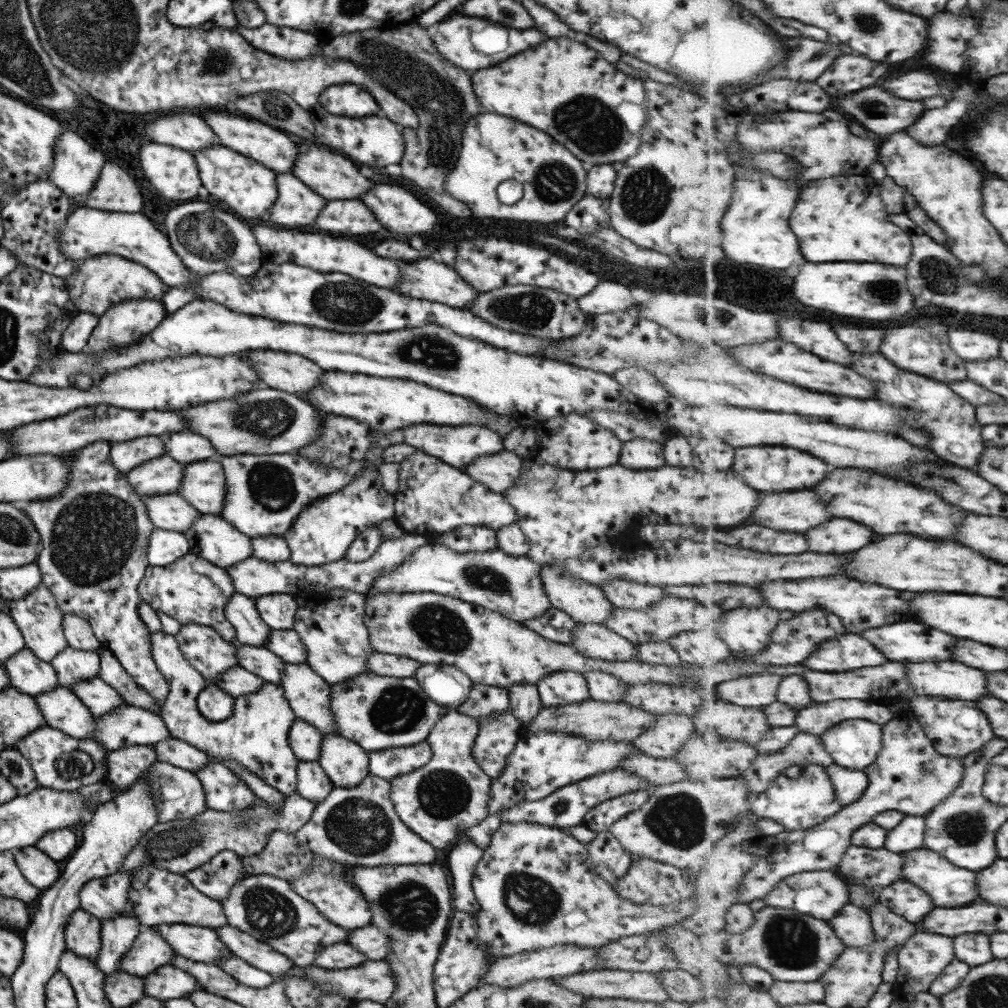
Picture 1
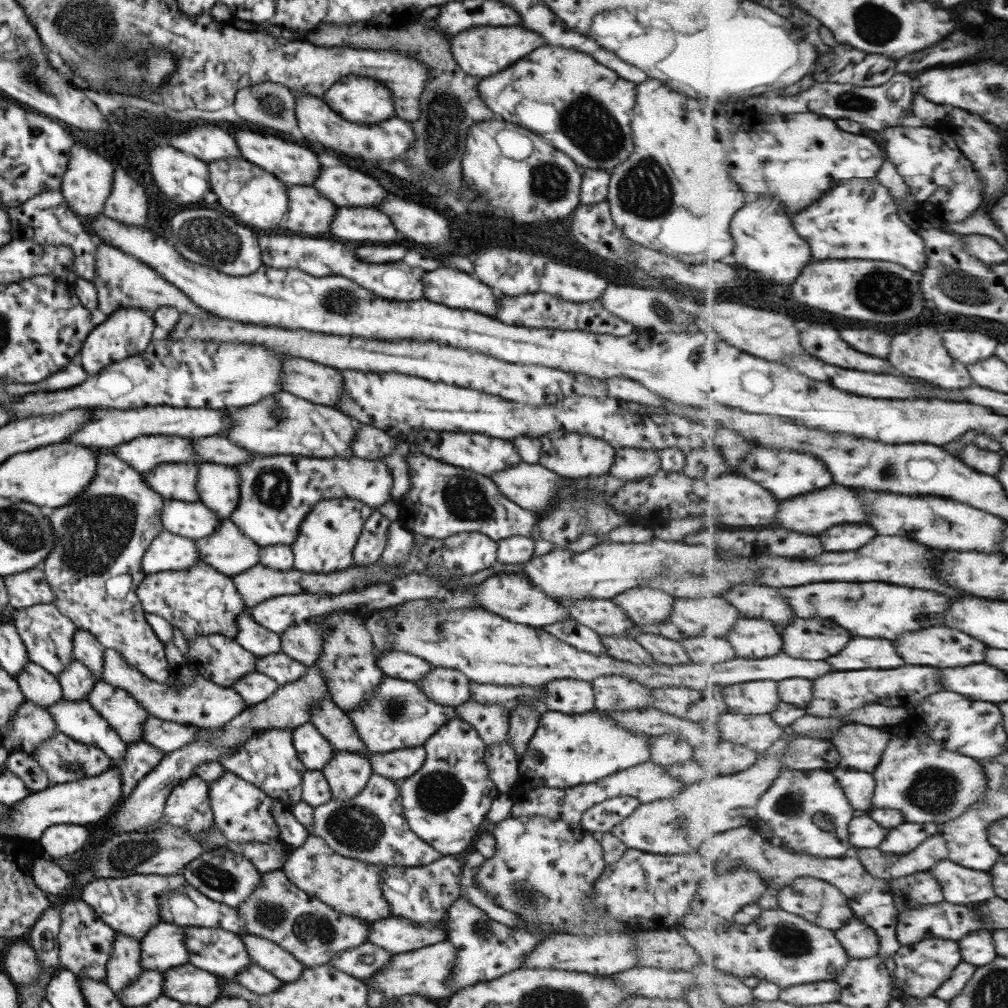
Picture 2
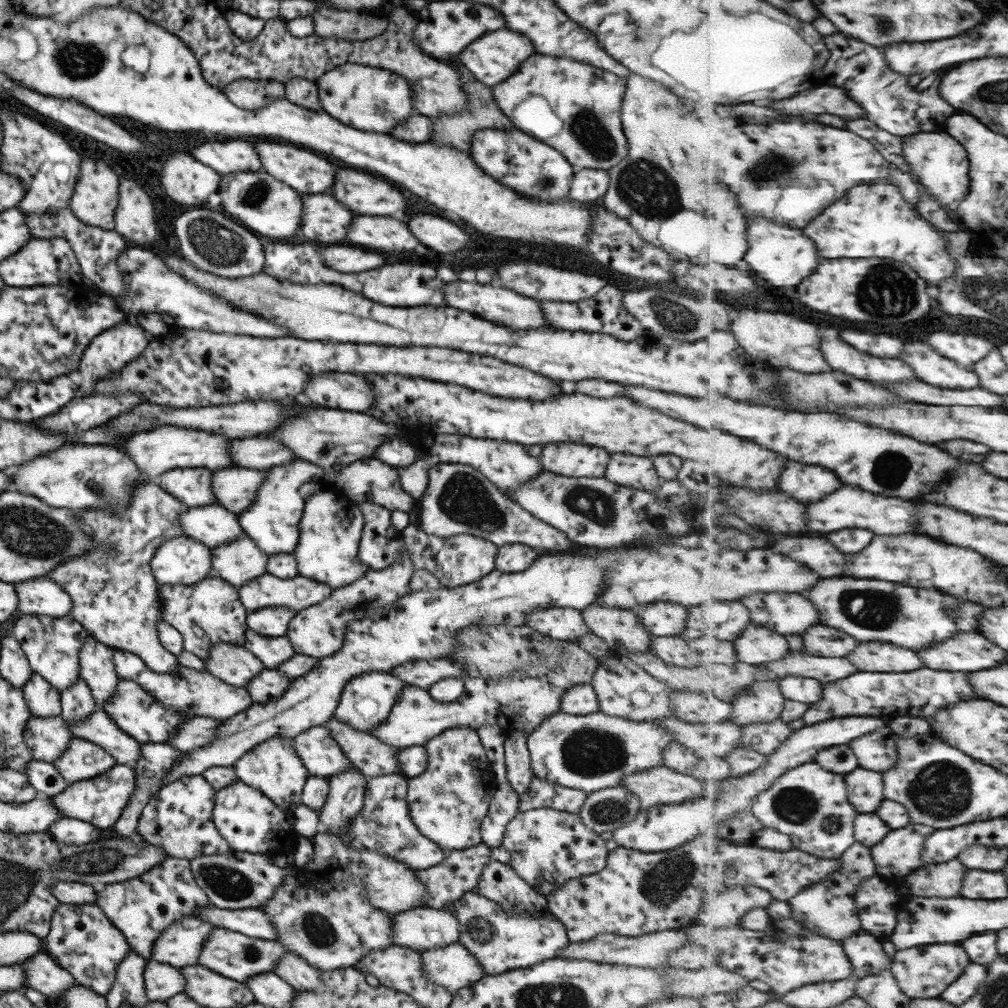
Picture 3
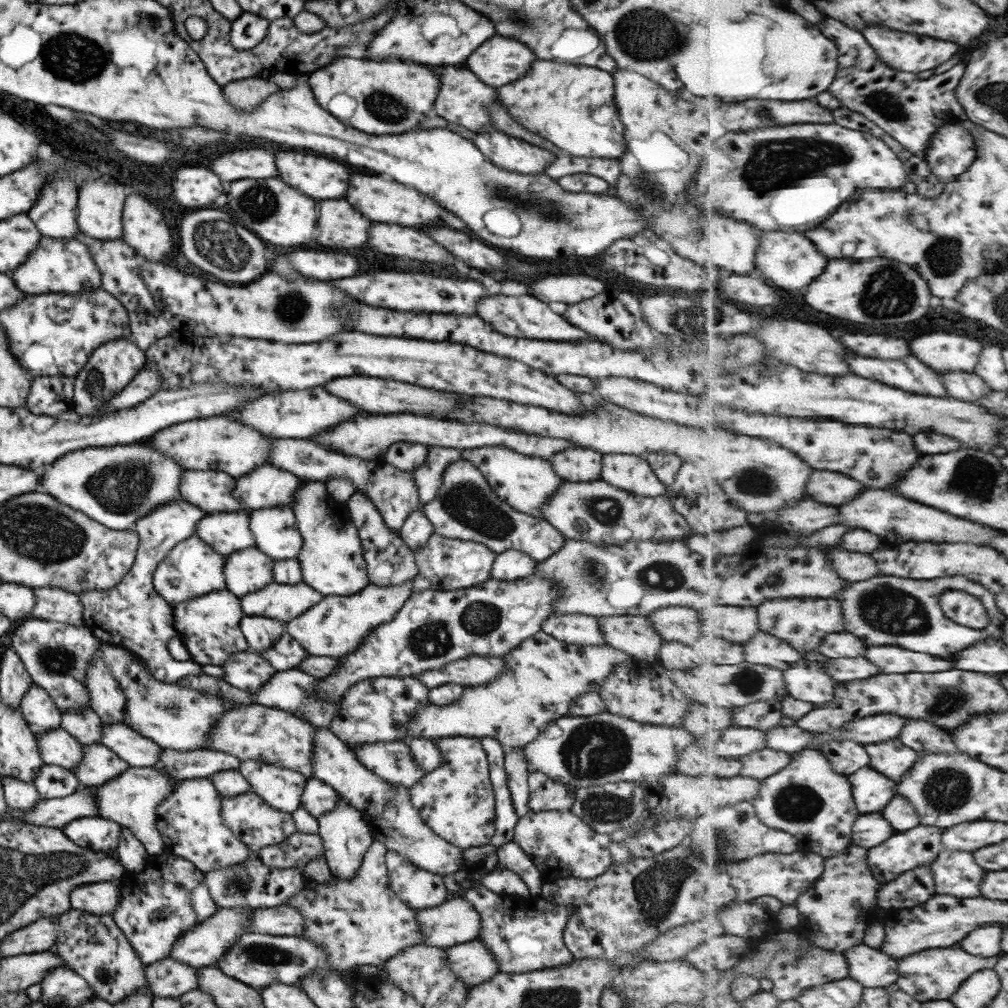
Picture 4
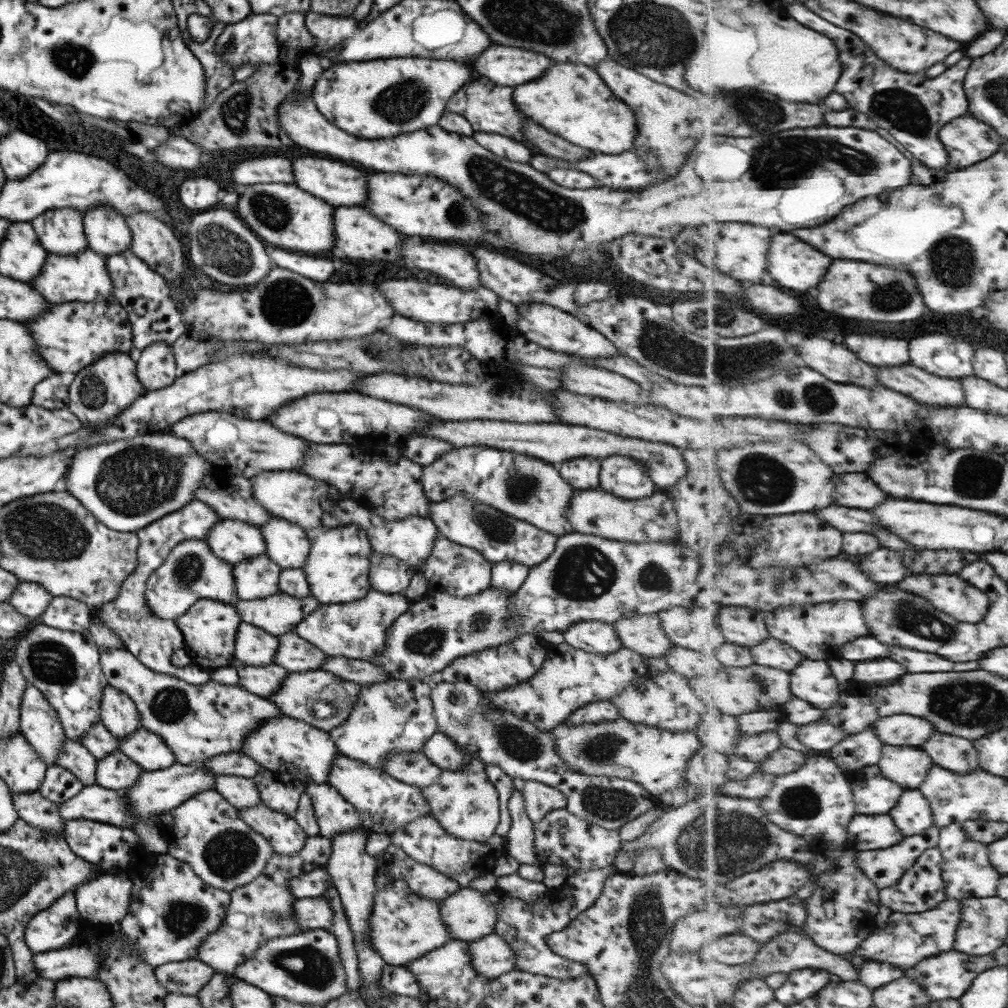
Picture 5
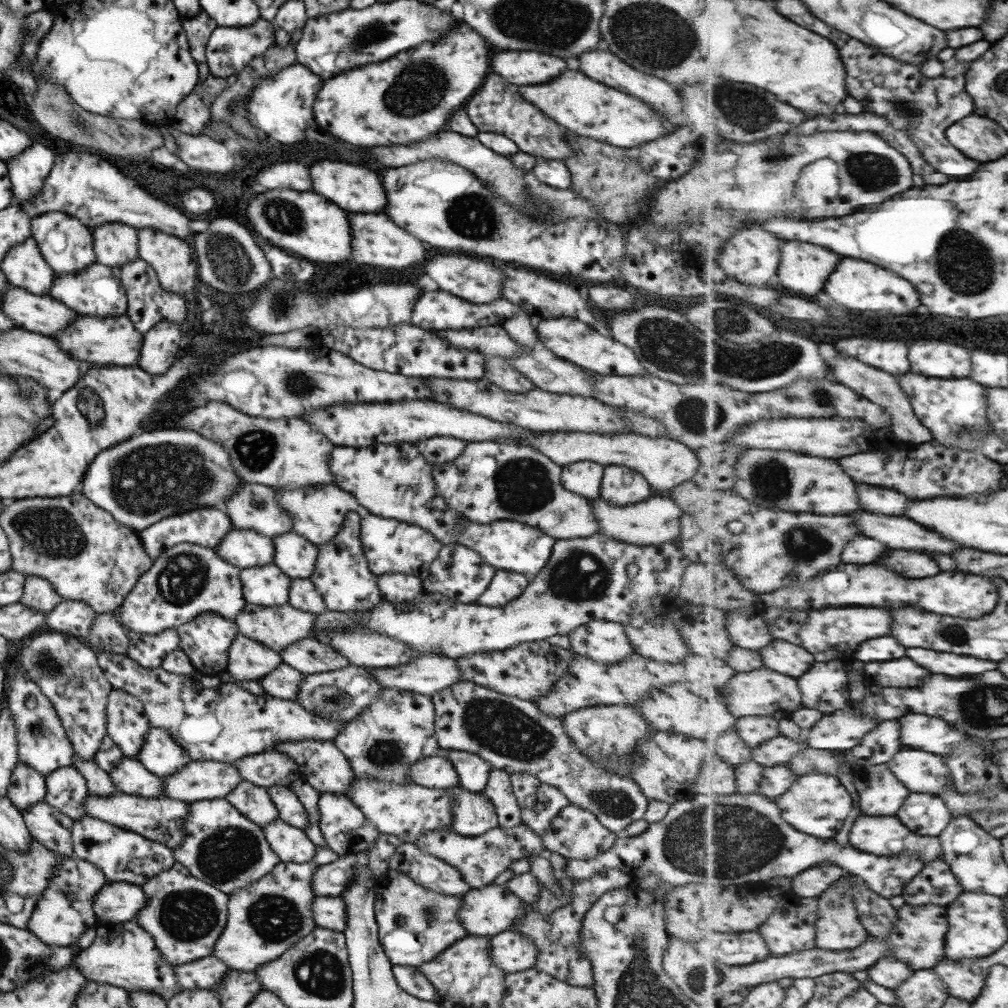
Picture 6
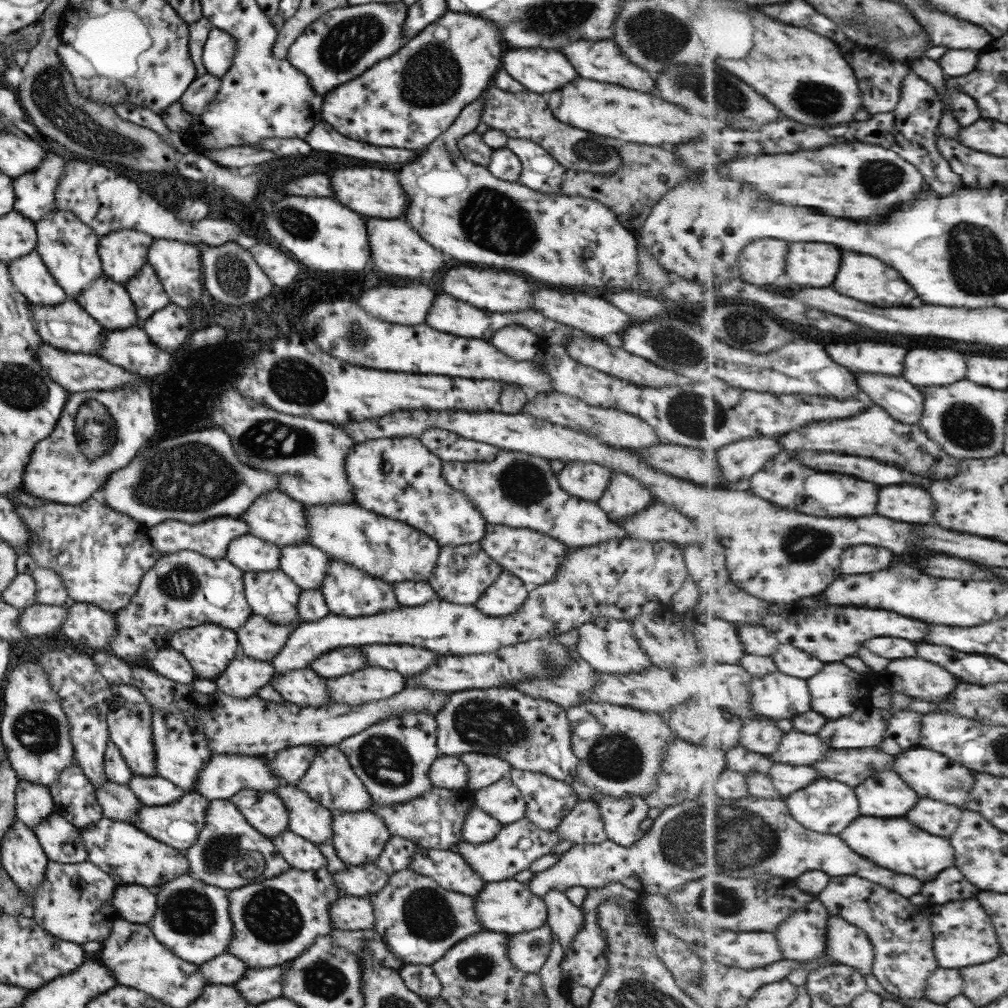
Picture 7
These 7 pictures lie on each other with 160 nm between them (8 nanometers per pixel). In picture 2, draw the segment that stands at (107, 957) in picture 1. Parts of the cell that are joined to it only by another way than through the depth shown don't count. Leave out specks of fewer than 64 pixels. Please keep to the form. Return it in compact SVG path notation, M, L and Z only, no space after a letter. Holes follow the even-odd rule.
M116 931L112 951L105 963L105 984L116 994L143 971L140 967L138 942Z

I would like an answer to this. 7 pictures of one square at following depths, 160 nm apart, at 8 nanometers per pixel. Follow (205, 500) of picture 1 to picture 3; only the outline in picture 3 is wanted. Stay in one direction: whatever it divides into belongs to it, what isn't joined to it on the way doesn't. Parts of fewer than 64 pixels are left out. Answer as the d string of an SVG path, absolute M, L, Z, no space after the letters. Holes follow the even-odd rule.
M227 467L210 471L210 484L217 505L229 512L244 511L255 498L266 471L253 468Z

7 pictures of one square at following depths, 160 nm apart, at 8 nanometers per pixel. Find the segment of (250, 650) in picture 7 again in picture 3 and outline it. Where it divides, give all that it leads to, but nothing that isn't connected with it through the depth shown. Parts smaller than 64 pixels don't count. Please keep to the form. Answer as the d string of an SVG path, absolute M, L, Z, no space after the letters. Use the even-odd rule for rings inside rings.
M265 573L237 588L238 599L248 615L267 607L287 607L295 612L320 603L332 591L330 586L306 579L299 574L292 579Z

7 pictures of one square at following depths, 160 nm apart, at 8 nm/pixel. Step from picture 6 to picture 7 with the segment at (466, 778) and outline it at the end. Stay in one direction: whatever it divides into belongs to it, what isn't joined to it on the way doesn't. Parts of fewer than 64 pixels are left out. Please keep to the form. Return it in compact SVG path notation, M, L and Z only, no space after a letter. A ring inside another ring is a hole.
M468 752L460 755L459 761L469 769L467 776L467 787L471 792L497 782L497 780L507 776L511 767L507 762L495 757Z

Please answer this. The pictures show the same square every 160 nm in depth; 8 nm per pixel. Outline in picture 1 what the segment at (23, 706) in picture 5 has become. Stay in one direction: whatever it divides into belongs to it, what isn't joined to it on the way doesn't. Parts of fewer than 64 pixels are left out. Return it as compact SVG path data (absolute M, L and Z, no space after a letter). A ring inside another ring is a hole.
M23 647L1 665L11 686L29 696L52 691L58 686L53 667L39 660L28 648Z

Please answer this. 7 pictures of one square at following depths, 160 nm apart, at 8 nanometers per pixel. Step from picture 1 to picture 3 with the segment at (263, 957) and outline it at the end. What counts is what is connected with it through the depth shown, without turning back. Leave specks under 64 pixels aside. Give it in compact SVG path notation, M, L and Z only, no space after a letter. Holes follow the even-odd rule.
M285 953L274 964L272 971L296 991L320 989L320 971L309 966L296 954Z

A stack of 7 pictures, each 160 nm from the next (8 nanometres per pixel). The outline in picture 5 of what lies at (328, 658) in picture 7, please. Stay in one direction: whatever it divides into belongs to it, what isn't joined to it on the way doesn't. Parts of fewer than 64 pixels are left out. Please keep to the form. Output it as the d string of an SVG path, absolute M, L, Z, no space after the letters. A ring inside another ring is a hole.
M288 632L278 637L278 645L273 657L273 663L284 668L287 673L302 673L319 669L320 664L324 663L326 658L326 654L315 648L312 644L309 644L309 641L299 638L294 632Z

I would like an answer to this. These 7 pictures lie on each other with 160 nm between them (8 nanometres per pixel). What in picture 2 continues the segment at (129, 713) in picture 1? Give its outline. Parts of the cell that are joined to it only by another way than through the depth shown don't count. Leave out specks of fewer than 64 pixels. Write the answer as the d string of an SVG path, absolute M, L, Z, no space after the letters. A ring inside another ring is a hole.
M149 715L142 724L140 740L168 753L193 742L198 730L192 724L167 722Z

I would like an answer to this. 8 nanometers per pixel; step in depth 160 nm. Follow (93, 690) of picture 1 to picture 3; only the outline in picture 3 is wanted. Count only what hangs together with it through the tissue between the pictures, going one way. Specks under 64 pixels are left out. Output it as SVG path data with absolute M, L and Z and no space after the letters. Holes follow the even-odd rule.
M120 680L115 685L112 695L106 700L106 704L100 708L116 723L117 728L120 728L141 745L166 742L168 736L178 729L176 726L179 723L184 723L185 719L193 717L188 716L188 714L171 712L168 708L164 708L162 704L159 704L149 693L145 692L132 680Z

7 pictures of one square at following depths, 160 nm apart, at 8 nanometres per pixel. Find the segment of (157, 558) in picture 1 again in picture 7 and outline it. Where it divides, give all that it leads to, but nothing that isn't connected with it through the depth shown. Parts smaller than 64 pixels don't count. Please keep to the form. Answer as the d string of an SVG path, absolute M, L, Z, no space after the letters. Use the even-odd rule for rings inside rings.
M190 550L164 553L141 576L132 599L112 613L115 634L107 651L131 662L166 646L170 636L181 628L209 623L234 632L252 613L243 594L243 573L226 559L211 560Z

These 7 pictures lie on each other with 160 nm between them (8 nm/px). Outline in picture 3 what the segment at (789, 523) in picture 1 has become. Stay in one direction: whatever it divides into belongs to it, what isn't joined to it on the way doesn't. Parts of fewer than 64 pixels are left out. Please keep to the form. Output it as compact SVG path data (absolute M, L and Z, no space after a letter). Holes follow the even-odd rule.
M841 486L837 492L829 494L823 502L809 504L807 508L807 522L809 528L815 532L835 532L843 528L869 528L875 534L907 534L917 532L917 510L913 502L901 500L901 498L885 498L871 492L865 492L861 488Z

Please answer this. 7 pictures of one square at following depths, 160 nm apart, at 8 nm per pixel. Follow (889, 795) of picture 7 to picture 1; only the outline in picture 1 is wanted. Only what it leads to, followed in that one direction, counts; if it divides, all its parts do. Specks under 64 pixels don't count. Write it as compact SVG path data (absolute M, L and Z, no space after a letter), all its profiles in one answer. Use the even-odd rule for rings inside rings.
M833 764L828 772L843 806L857 803L868 791L870 780L864 771Z

